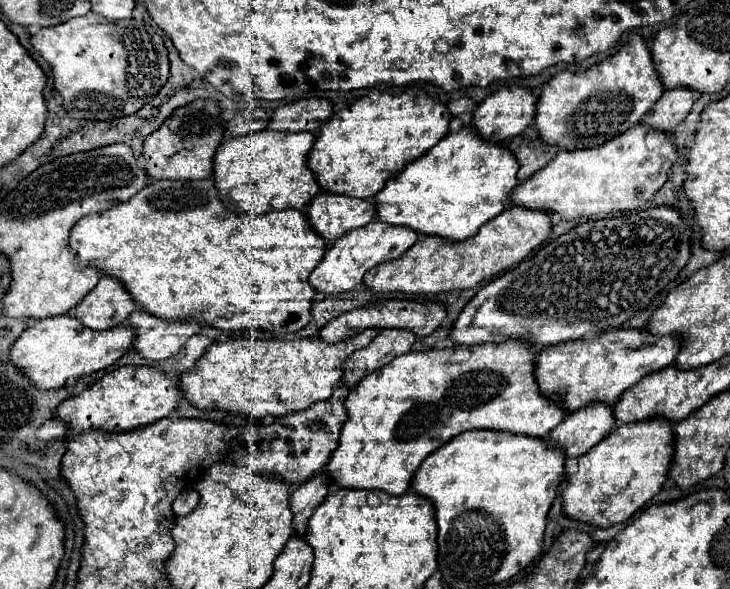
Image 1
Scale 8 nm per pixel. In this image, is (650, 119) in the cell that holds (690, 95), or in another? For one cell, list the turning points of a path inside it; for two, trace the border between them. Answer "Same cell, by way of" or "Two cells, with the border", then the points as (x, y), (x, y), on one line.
Same cell, by way of (666, 102), (651, 120)

